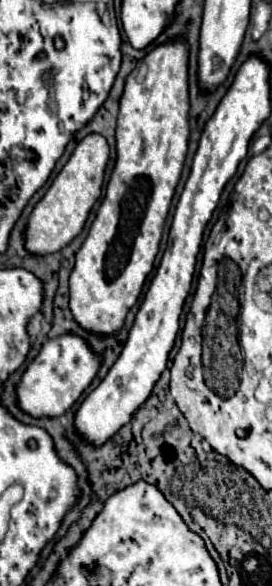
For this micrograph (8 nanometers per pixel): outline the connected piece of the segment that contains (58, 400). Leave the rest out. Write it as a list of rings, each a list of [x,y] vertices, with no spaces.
[[[64,334],[46,340],[38,356],[28,364],[28,368],[22,374],[22,380],[16,386],[18,408],[30,414],[32,418],[62,416],[90,386],[98,368],[100,368],[100,354],[94,354],[82,338],[74,334]]]

